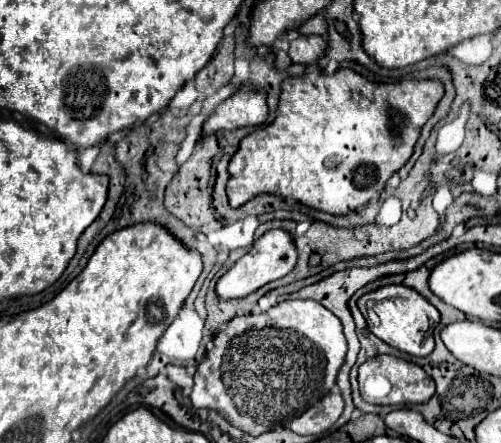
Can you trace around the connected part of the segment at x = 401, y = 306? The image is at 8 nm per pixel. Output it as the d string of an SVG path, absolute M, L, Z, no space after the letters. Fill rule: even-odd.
M384 286L366 296L374 302L374 304L368 302L368 320L373 325L380 323L378 328L372 328L372 332L380 340L384 340L392 348L398 348L400 352L406 352L412 356L428 356L434 350L432 330L440 322L440 312L424 296L420 296L416 290L406 288L406 286Z

